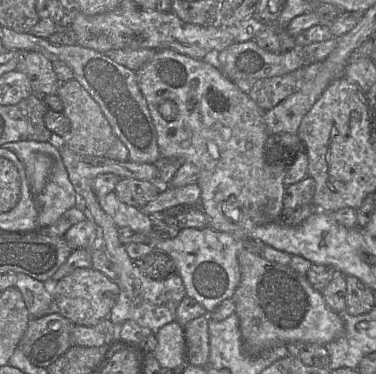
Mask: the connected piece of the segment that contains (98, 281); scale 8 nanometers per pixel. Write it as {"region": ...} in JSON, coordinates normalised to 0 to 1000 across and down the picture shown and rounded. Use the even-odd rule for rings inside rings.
{"region":[[[250,717],[199,719],[160,751],[136,751],[133,773],[138,773],[141,791],[138,837],[157,837],[199,872],[250,872],[290,848],[319,783],[309,751],[290,746]]]}

